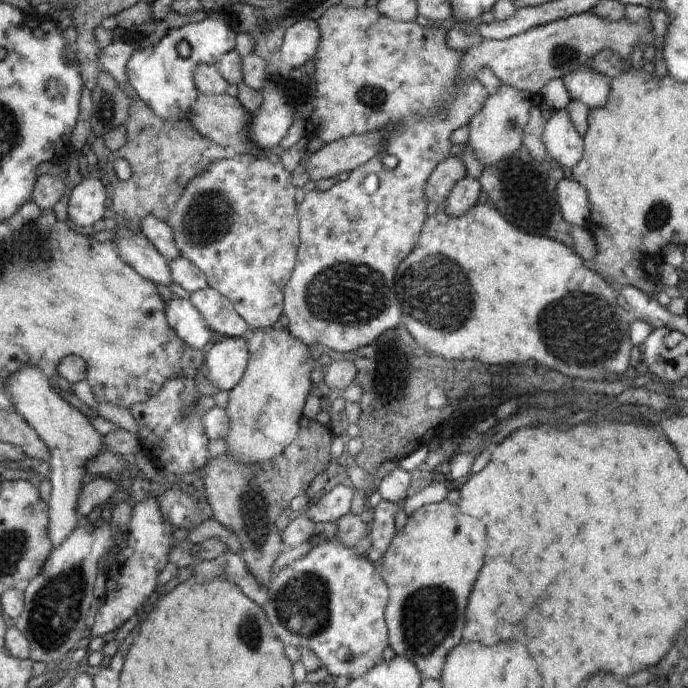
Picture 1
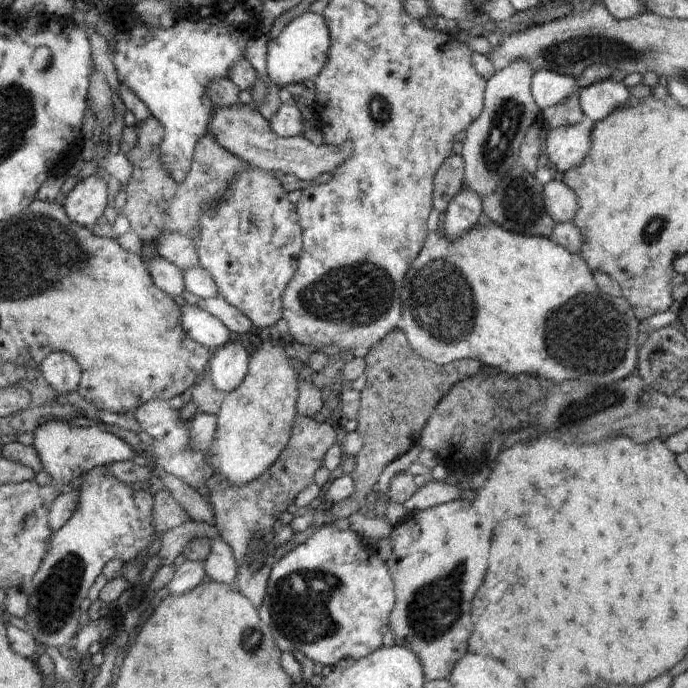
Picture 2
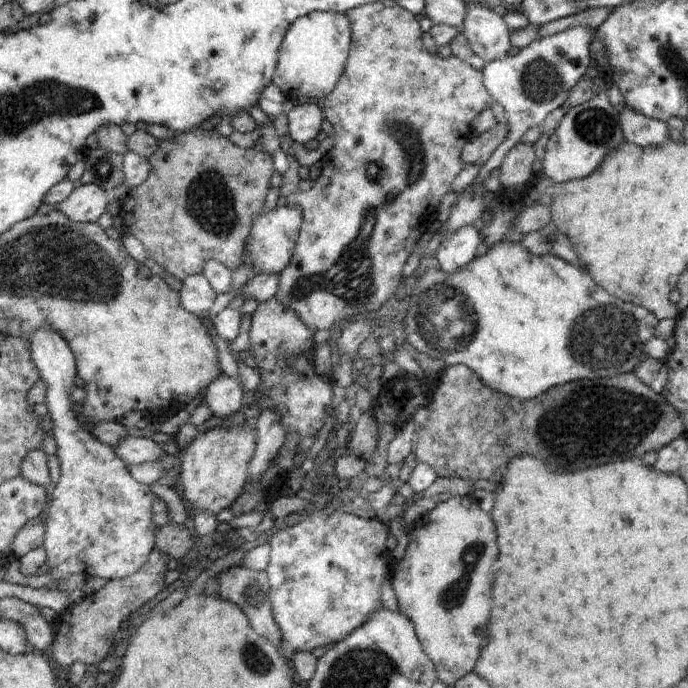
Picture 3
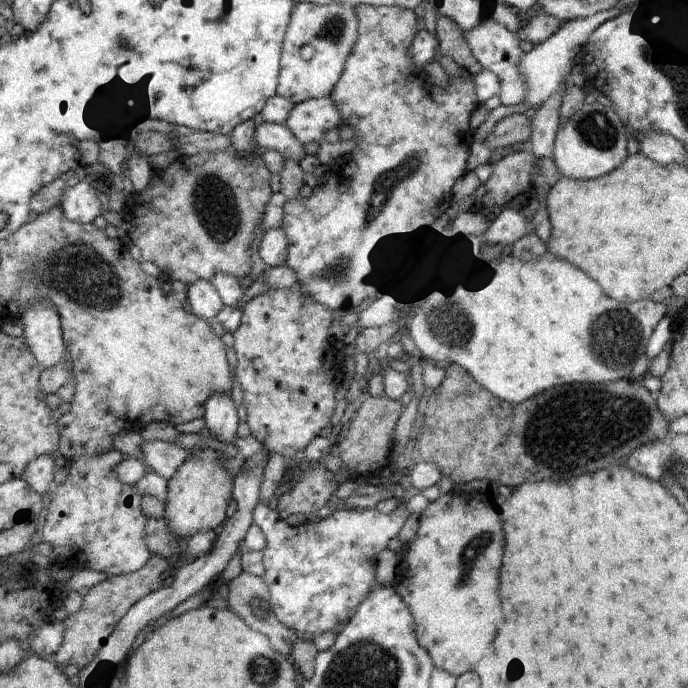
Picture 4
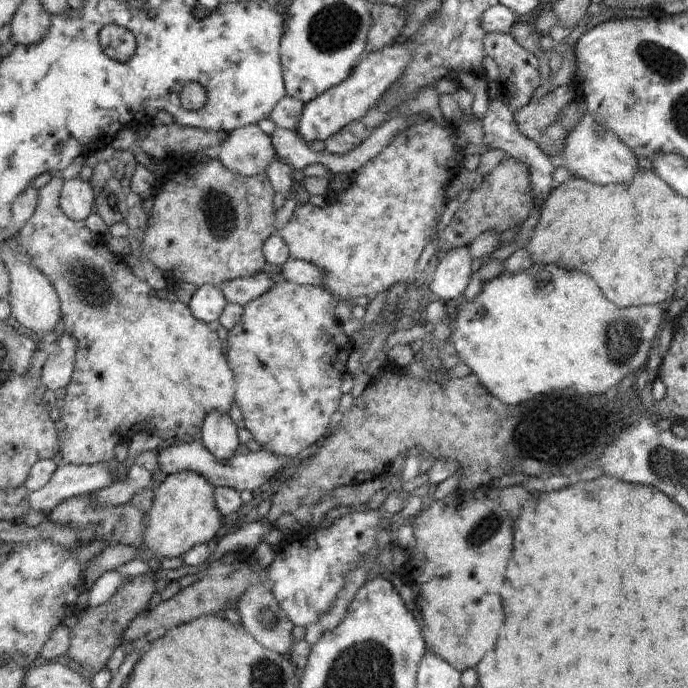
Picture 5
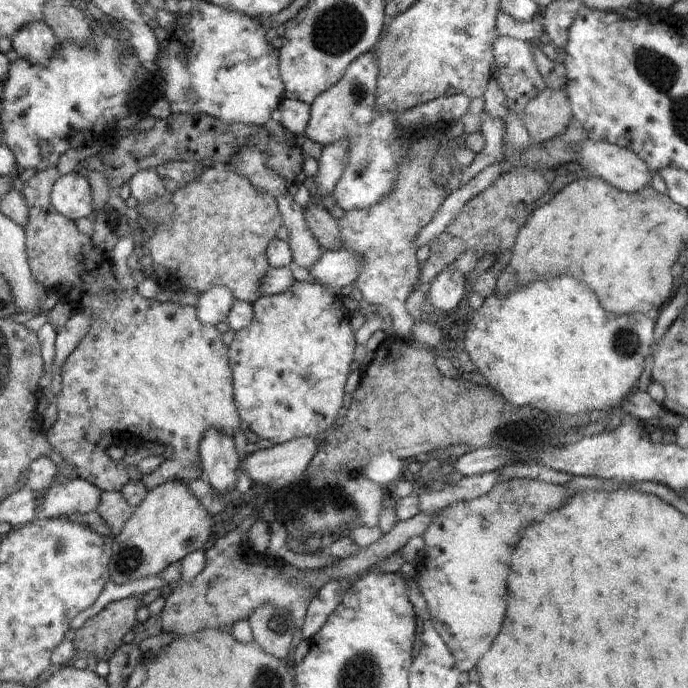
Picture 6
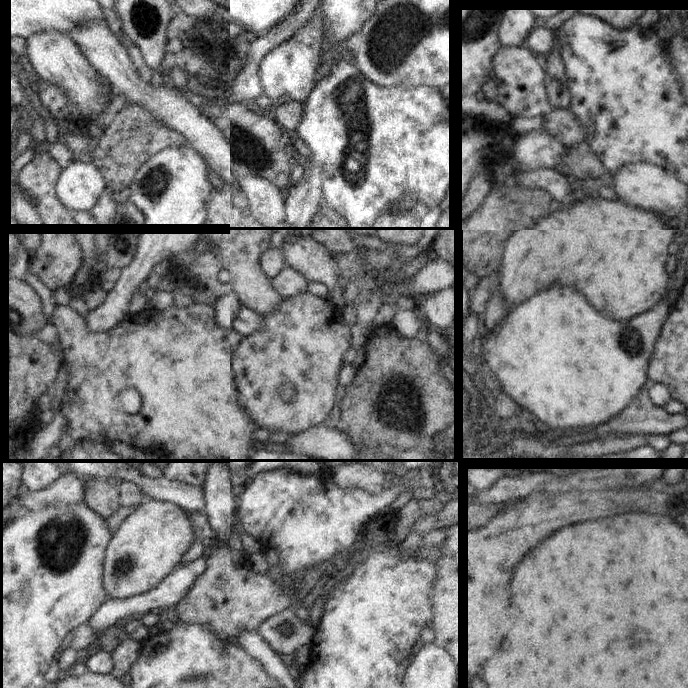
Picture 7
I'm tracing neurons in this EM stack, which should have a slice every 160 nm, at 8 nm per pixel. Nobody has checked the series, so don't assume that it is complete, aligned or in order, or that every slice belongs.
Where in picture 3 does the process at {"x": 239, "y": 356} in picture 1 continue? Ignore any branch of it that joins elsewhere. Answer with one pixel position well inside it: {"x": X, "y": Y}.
{"x": 224, "y": 396}

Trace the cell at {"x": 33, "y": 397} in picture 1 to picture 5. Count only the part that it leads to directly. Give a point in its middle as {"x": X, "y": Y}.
{"x": 245, "y": 473}

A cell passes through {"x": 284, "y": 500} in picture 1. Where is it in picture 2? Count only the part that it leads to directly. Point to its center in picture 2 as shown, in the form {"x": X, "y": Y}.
{"x": 246, "y": 514}

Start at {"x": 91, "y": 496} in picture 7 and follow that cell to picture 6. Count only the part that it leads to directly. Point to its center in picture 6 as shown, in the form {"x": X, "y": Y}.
{"x": 113, "y": 508}

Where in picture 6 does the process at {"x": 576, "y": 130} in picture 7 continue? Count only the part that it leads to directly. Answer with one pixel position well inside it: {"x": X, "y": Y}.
{"x": 549, "y": 114}

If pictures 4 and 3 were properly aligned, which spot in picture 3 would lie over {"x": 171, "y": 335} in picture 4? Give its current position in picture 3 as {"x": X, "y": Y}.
{"x": 171, "y": 335}

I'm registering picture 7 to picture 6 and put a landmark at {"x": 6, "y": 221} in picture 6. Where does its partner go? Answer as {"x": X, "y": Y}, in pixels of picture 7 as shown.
{"x": 17, "y": 215}

